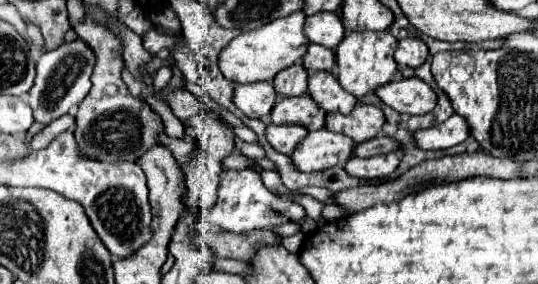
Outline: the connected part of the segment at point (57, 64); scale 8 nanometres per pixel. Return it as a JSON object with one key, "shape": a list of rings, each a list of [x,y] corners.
{"shape":[[[74,40],[70,44],[62,44],[56,50],[44,52],[36,66],[36,80],[34,88],[28,92],[28,104],[34,110],[34,120],[48,126],[52,120],[68,114],[74,106],[84,100],[88,94],[88,78],[94,68],[92,50],[82,42]]]}

